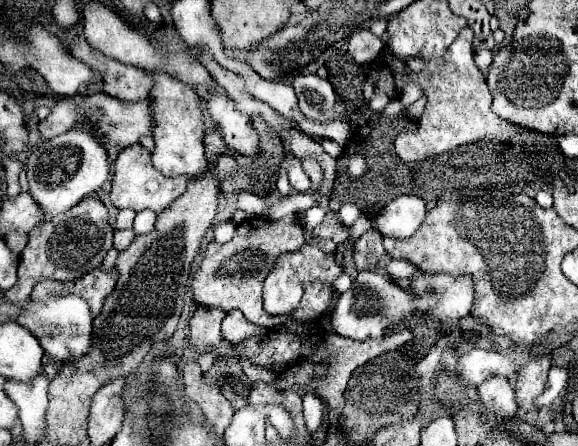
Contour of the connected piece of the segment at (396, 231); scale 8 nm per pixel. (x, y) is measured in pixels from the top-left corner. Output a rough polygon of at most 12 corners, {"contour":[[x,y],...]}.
{"contour":[[398,196],[376,218],[376,230],[412,238],[426,218],[426,202]]}

